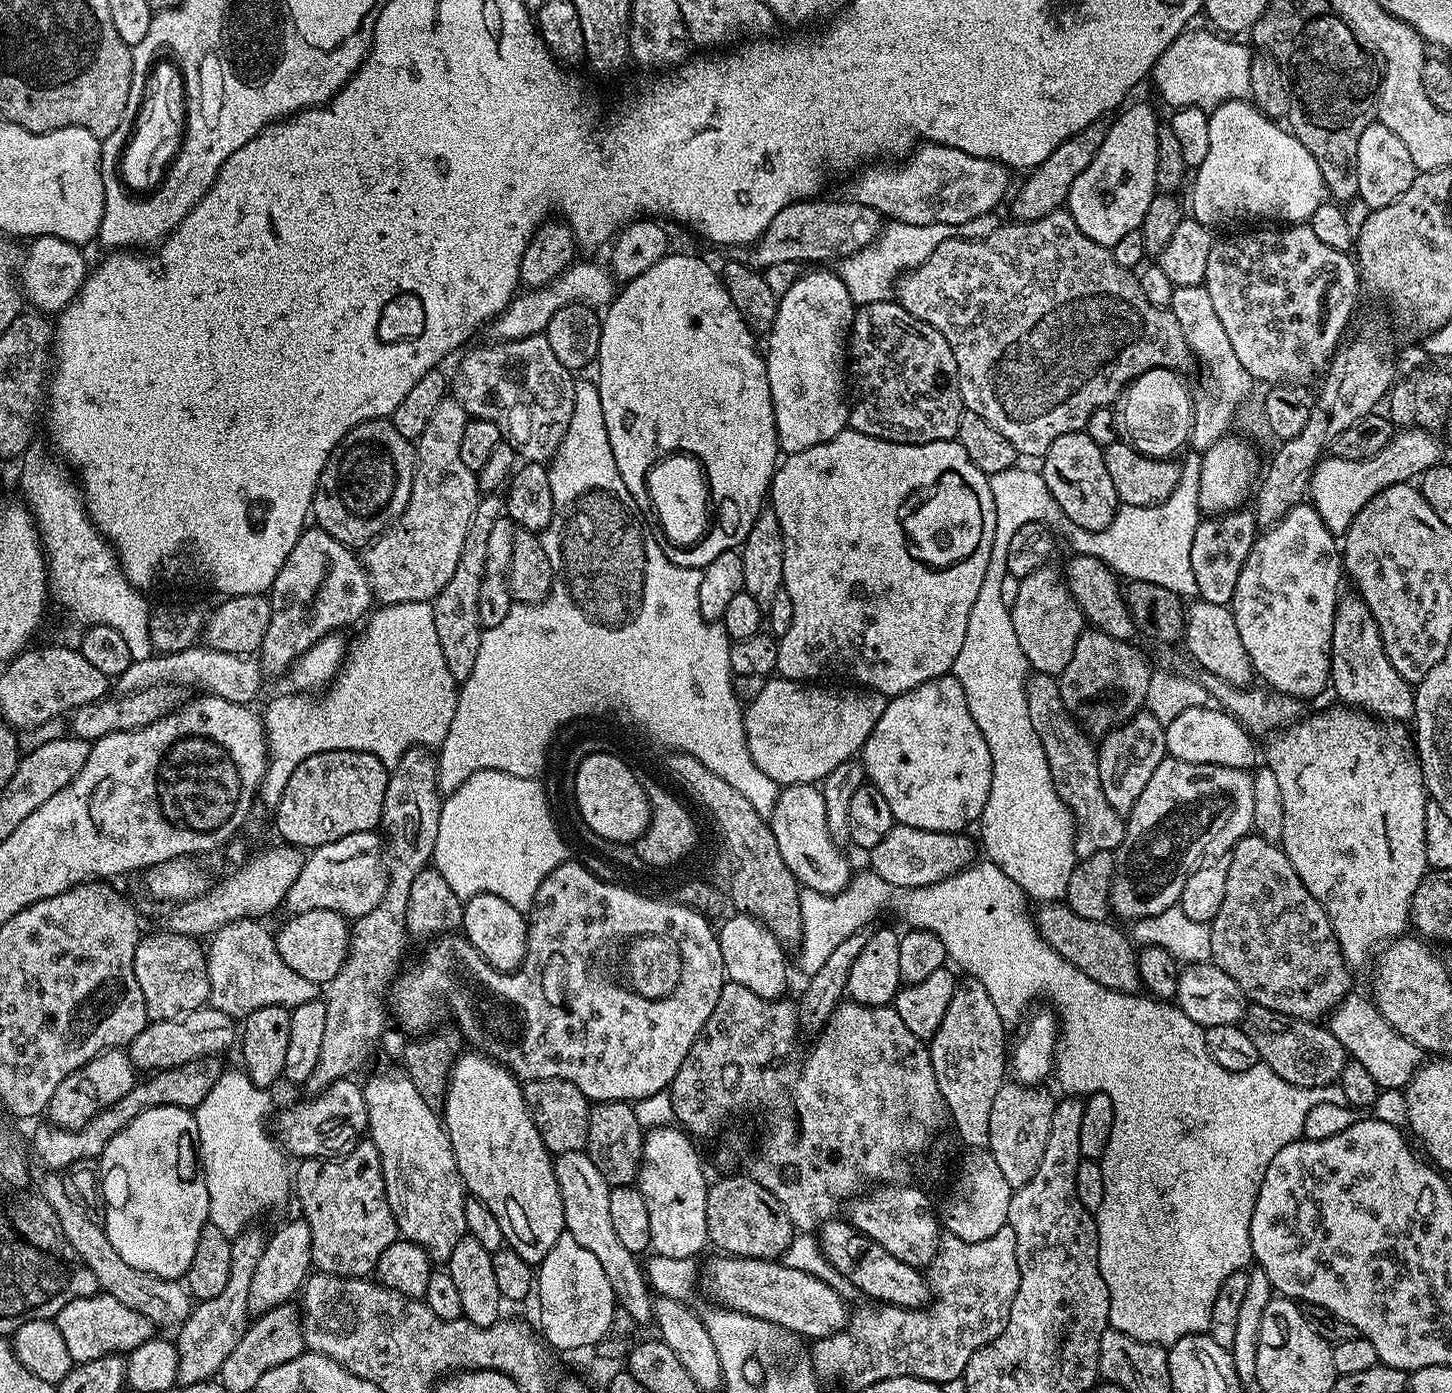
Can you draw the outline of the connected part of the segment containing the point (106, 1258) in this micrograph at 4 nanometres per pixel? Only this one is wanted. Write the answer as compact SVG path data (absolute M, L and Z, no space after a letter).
M54 1172L46 1175L48 1175L46 1180L38 1188L38 1194L54 1210L54 1214L57 1214L63 1234L94 1274L97 1287L105 1295L116 1298L122 1306L138 1310L138 1314L142 1314L142 1318L146 1318L153 1326L183 1324L194 1307L194 1301L187 1287L180 1280L167 1280L154 1274L146 1274L142 1270L134 1270L134 1266L123 1261L114 1246L110 1246L110 1240L103 1227L97 1221L90 1219L86 1210L82 1210L71 1201L70 1196L66 1194L63 1177Z

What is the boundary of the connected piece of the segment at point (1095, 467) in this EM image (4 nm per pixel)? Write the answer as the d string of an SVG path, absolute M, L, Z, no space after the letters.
M1071 432L1062 434L1062 438L1054 438L1050 450L1043 454L1042 463L1042 475L1054 502L1058 502L1074 525L1092 532L1109 526L1118 507L1114 482L1110 482L1110 474L1106 471L1104 449L1097 446L1087 432Z

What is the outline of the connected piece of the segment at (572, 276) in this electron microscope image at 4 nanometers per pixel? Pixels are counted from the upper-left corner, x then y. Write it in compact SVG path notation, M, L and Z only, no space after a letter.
M573 263L561 276L554 278L541 288L521 291L513 296L512 301L502 310L495 320L491 321L493 337L496 340L517 340L527 336L539 336L545 331L546 321L554 318L558 310L567 304L584 304L588 308L603 309L612 303L618 284L607 267L599 268L596 264Z

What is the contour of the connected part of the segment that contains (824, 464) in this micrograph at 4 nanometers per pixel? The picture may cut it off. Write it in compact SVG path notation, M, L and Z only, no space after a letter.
M845 430L838 433L836 437L824 441L820 445L810 446L809 449L792 455L785 455L779 461L776 473L772 476L772 487L770 489L770 508L775 512L778 522L782 526L784 535L784 561L782 562L782 574L784 575L784 589L790 594L790 602L794 602L794 619L790 621L790 630L779 637L778 640L778 662L776 672L785 680L799 680L801 682L820 682L823 676L849 676L857 680L857 685L873 692L880 692L886 697L901 696L904 692L914 690L914 686L922 686L922 682L930 682L939 676L947 676L954 666L954 658L958 658L958 650L962 650L962 642L966 642L966 622L970 622L970 606L974 606L974 598L978 598L978 590L982 586L982 577L986 575L986 562L990 562L990 550L994 546L994 494L990 494L990 482L988 475L974 462L970 462L970 454L962 450L959 440L943 440L942 442L926 442L925 444L899 444L882 438L867 436L861 432Z

